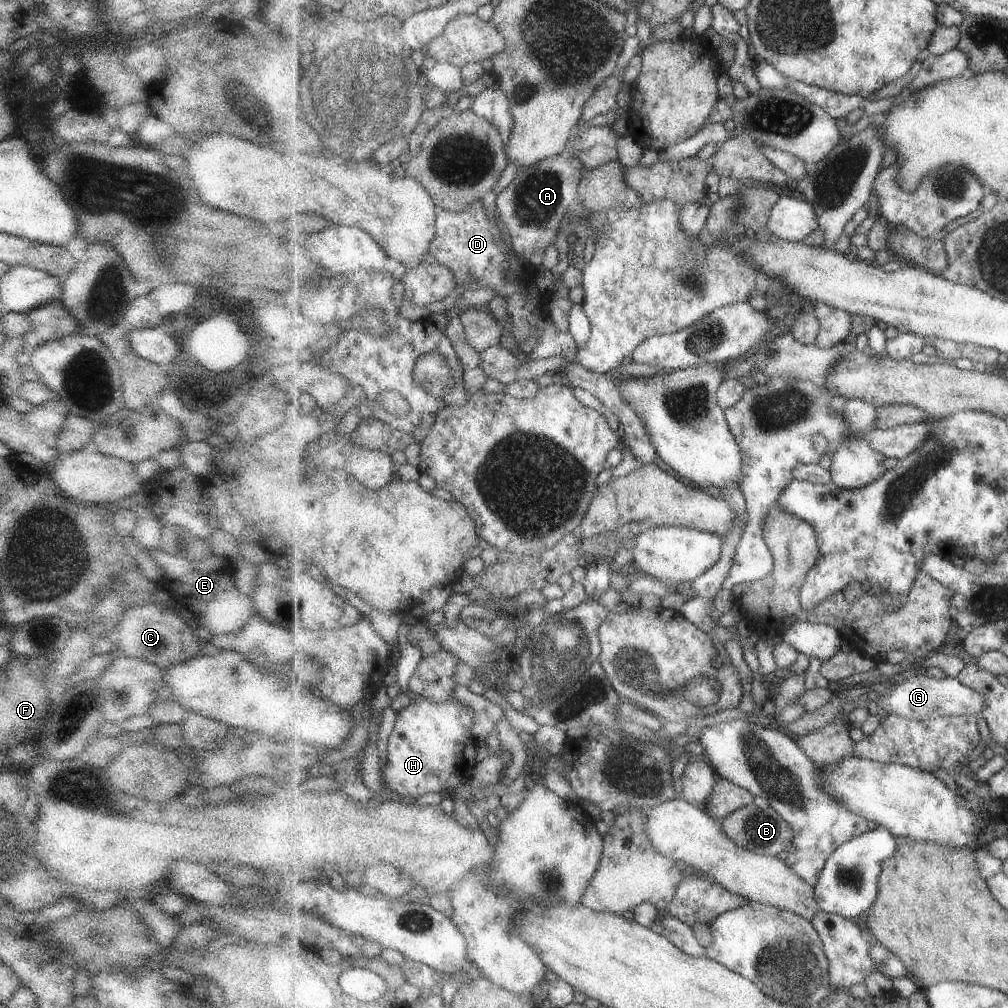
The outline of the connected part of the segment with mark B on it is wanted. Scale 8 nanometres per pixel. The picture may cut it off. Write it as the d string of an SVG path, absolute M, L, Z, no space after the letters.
M754 803L737 809L721 820L725 834L740 847L773 857L783 850L790 851L794 847L794 830L789 823L773 807L758 808Z

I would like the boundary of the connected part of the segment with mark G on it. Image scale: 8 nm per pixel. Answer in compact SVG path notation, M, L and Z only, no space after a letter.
M913 673L894 687L894 690L887 696L877 698L877 710L884 716L895 713L899 716L924 721L937 717L948 717L951 715L980 715L986 705L984 694L978 693L975 689L965 686L959 679L945 677L938 679L927 674Z

